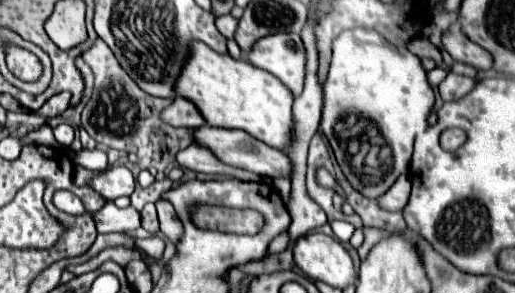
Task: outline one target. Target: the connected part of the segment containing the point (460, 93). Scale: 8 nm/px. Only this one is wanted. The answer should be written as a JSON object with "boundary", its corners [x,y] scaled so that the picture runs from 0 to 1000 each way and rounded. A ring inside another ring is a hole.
{"boundary":[[[874,242],[866,256],[866,270],[854,283],[854,324],[858,324],[862,345],[893,338],[920,297],[920,283],[924,283],[924,270],[901,263],[901,256],[885,256],[885,249]]]}

